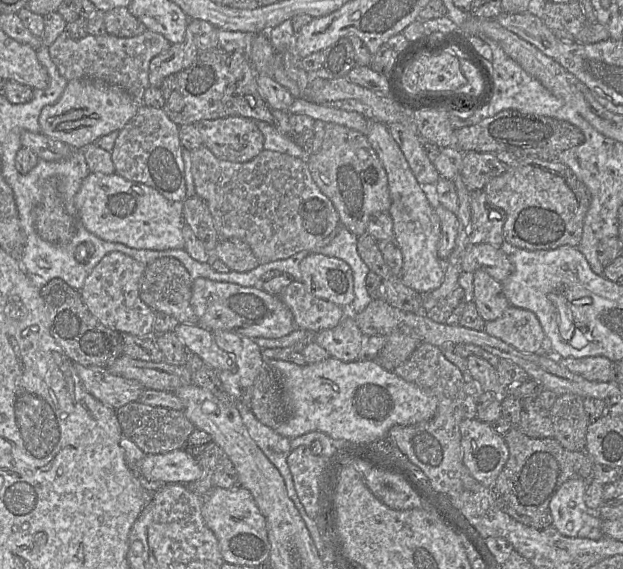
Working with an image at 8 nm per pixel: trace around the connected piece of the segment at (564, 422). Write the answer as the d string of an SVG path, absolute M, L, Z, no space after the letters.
M575 394L560 395L549 410L554 438L570 451L585 450L587 428L591 422L583 401L583 397Z

